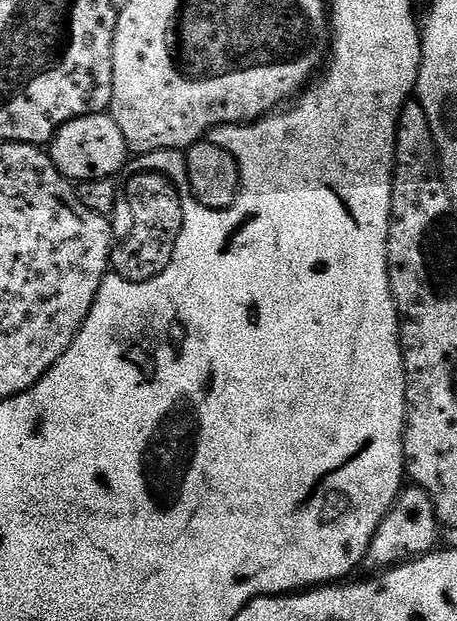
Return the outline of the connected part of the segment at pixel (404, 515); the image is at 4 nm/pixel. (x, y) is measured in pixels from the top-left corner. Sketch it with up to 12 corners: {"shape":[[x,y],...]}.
{"shape":[[404,486],[369,541],[362,570],[382,573],[436,550],[429,493]]}

